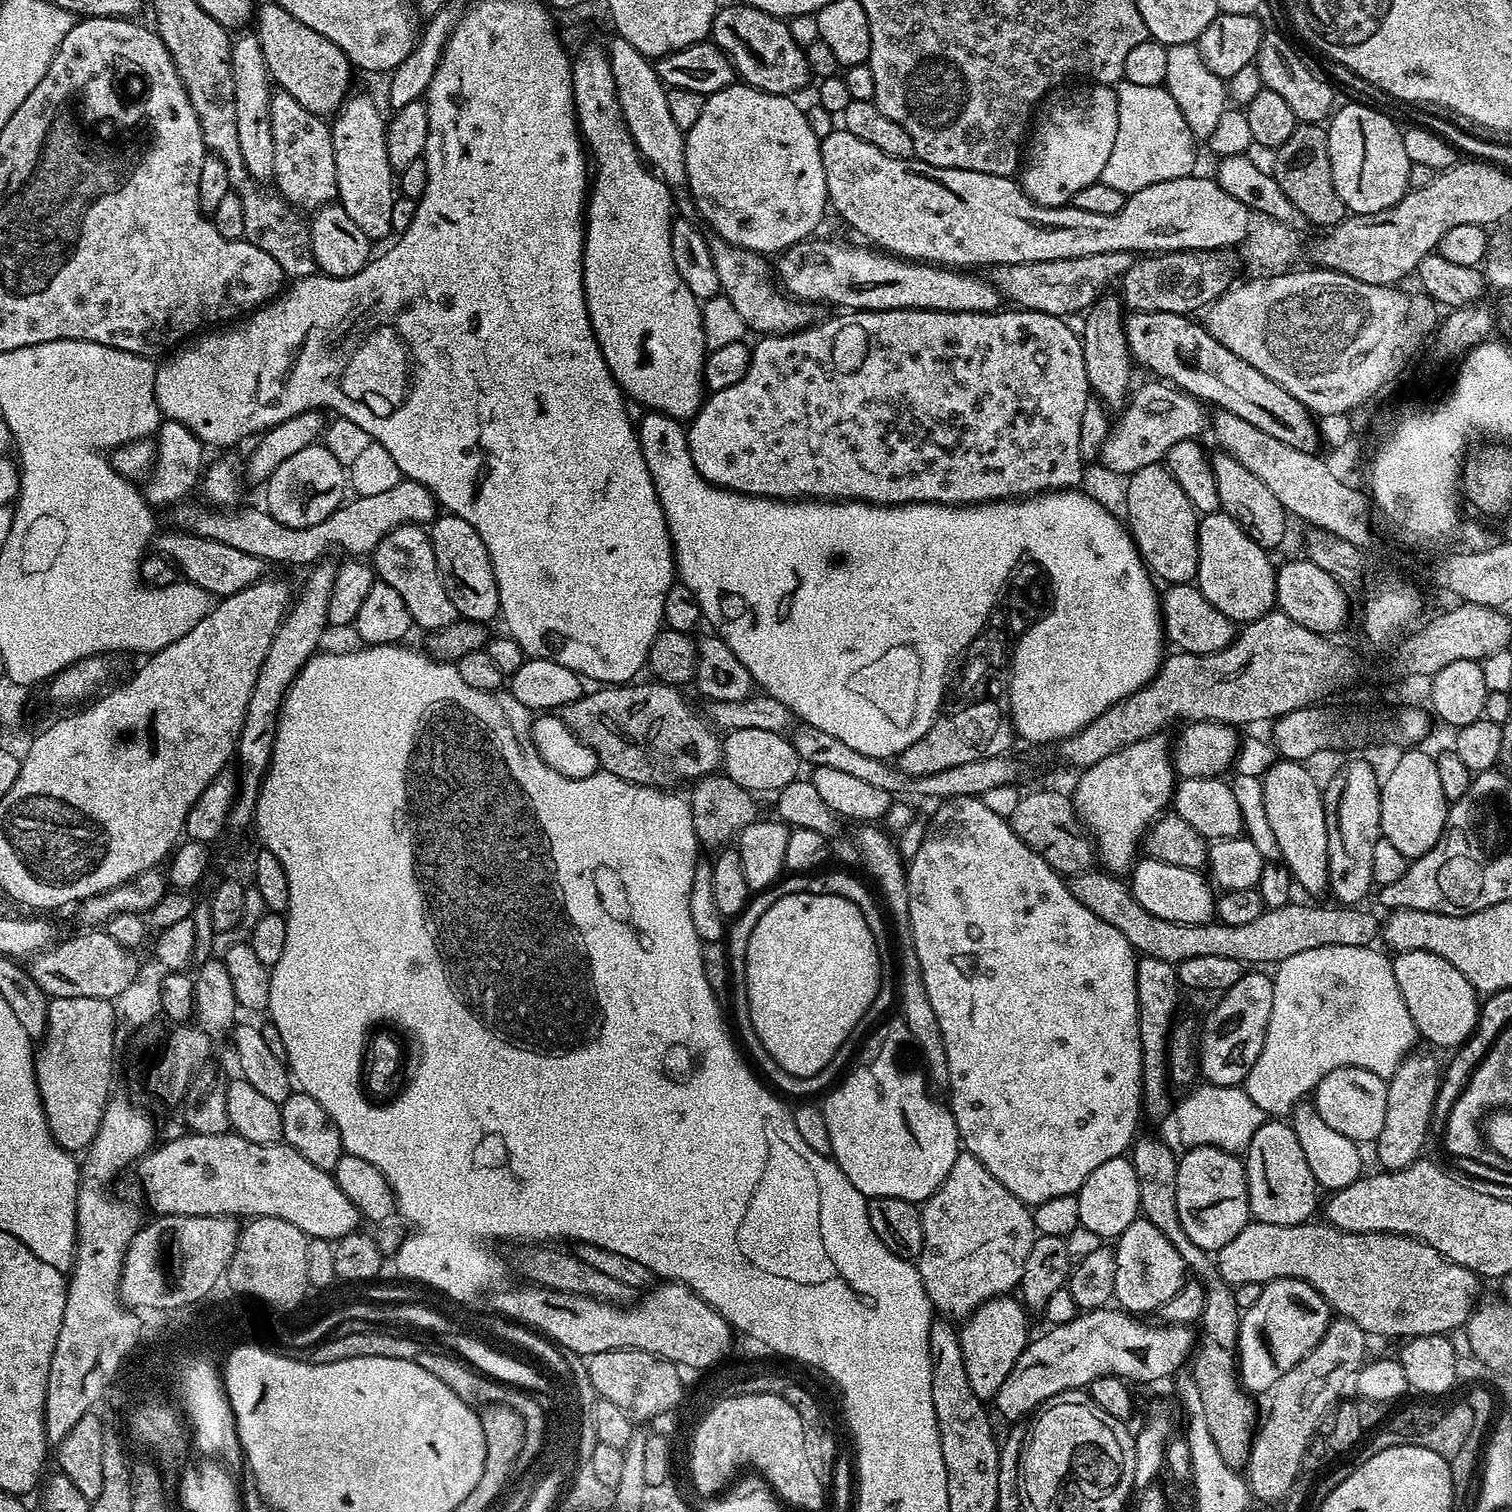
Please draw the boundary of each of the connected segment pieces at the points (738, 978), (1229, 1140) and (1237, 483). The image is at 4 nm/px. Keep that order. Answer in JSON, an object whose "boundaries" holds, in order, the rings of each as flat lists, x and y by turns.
{"boundaries":[[[784,878,777,879,772,887,757,891,755,895,749,899,747,906,743,908,739,916,735,917,735,919,727,925,726,947,728,949,728,971,730,973,730,1005,732,1004,733,1010,736,1011,736,1019,734,1020,735,1031,738,1032,741,1028,744,1028,744,1035,739,1039,742,1041,747,1055,749,1056,756,1052,756,1056,760,1056,760,1060,764,1060,764,1066,760,1069,760,1072,768,1068,764,1076,767,1077,781,1093,789,1092,792,1096,800,1096,796,1098,812,1098,815,1097,812,1096,815,1092,821,1091,820,1093,823,1093,825,1089,832,1084,830,1079,828,1079,828,1076,834,1076,832,1075,832,1068,826,1065,828,1072,824,1072,824,1076,791,1076,790,1074,786,1074,786,1070,782,1070,782,1066,776,1068,778,1062,772,1064,774,1058,770,1058,766,1046,760,1048,762,1042,759,1040,758,1034,754,1034,754,1026,750,1022,748,995,746,994,746,970,744,967,746,966,746,946,750,942,750,934,753,932,756,923,758,923,758,918,762,918,762,914,766,914,766,910,770,910,770,906,774,906,774,902,778,902,778,898,786,898,788,891,788,880]],[[1203,1083,1175,1107,1178,1134,1185,1147,1214,1145,1227,1152,1241,1153,1252,1143,1253,1136,1265,1122,1265,1114,1254,1105,1243,1087,1218,1087]],[[1227,454,1219,455,1213,455,1211,461,1214,482,1218,482,1218,498,1222,511,1234,518,1234,522,1241,524,1244,533,1254,542,1258,542,1258,546,1266,550,1278,547,1283,542,1290,523,1282,502,1278,502,1278,498,1274,498,1272,491,1266,487,1266,482,1262,482,1262,478,1254,478,1254,474,1250,474,1250,470,1242,466,1242,462]]]}

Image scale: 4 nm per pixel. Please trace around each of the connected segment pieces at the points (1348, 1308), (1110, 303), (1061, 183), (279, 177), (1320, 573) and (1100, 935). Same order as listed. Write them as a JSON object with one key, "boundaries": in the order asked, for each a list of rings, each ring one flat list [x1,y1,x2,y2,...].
{"boundaries":[[[1249,1222,1242,1230,1242,1234,1238,1234,1238,1238,1234,1238,1234,1242,1226,1242,1226,1246,1220,1249,1218,1253,1220,1277,1229,1286,1245,1284,1246,1282,1254,1282,1263,1286,1278,1278,1295,1278,1295,1280,1306,1282,1310,1286,1314,1286,1314,1290,1318,1290,1322,1294,1322,1298,1326,1298,1328,1307,1332,1309,1333,1313,1339,1314,1347,1320,1354,1321,1364,1333,1372,1338,1375,1338,1375,1336,1400,1336,1399,1338,1443,1336,1463,1329,1467,1325,1468,1317,1472,1315,1472,1309,1477,1307,1478,1299,1476,1300,1476,1295,1479,1294,1480,1284,1482,1284,1481,1277,1477,1276,1476,1273,1457,1264,1451,1264,1442,1254,1438,1254,1438,1250,1434,1250,1429,1244,1424,1244,1412,1236,1399,1236,1393,1232,1367,1232,1366,1234,1343,1232,1333,1228,1327,1222,1316,1223,1305,1222,1295,1224,1294,1226,1274,1226,1273,1224]],[[1105,294,1094,301,1091,308,1087,309,1084,318,1082,358,1086,362,1088,387,1094,393,1095,399,1099,400,1105,409,1123,409,1129,403,1130,393,1134,388,1134,383,1132,384,1134,361,1124,333,1126,309,1119,295]],[[1095,82,1085,84,1085,88,1062,93,1057,100,1049,99,1044,117,1039,117,1031,129,1018,183,1035,204,1065,207,1075,192,1099,181,1110,150,1114,150,1114,137,1118,134,1116,88]],[[273,91,270,126,274,134,275,191,301,210,315,210,337,199,332,130,324,123,321,117,306,110,306,106,298,106,289,92]],[[1306,558,1288,560,1276,568,1276,603,1275,607,1286,613,1294,622,1306,626,1306,630,1321,634,1336,632,1348,620,1348,596,1345,585,1341,584,1322,566,1314,566]],[[979,796,954,797,945,799,940,809,927,821,924,837,918,846,918,854,907,861,909,888,909,920,912,944,916,948,921,964,922,978,925,980,926,994,937,1014,942,1030,942,1042,946,1046,949,1066,947,1091,952,1091,952,1117,960,1131,963,1151,968,1152,1014,1198,1022,1203,1035,1206,1050,1202,1050,1198,1075,1196,1082,1182,1090,1178,1093,1170,1098,1170,1102,1162,1125,1155,1137,1139,1136,1123,1142,1120,1142,1046,1140,1045,1140,1011,1138,1010,1138,990,1136,989,1137,953,1122,938,1122,933,1114,930,1110,922,1102,922,1098,914,1086,910,1078,898,1074,898,1069,881,1055,872,1037,852,1030,850,1018,834,1014,834,1011,823,1005,817,994,814]]]}

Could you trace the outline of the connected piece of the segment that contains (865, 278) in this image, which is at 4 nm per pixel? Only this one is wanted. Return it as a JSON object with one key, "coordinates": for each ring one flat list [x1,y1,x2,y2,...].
{"coordinates":[[809,238,799,244,791,244,779,253,774,272,789,296,813,306,837,304,840,310,863,310,865,312,892,312,895,308,919,308,926,312,995,312,1001,307,1000,292,983,275,951,266,926,264,906,260,871,247,859,248,856,244,839,244,836,240]]}

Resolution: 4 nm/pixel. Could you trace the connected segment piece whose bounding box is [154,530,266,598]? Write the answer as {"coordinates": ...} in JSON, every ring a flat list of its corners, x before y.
{"coordinates":[[187,530,171,531,164,533,161,531,155,537,155,551,164,556,165,559,171,560,178,569,179,575,189,585,191,585,190,583,197,584,202,591,213,592,216,598,223,598,235,592,246,590,246,586,257,584,265,575,266,562,262,558,251,556,242,550,234,550,234,546,226,546,226,542,202,538,194,532]]}

